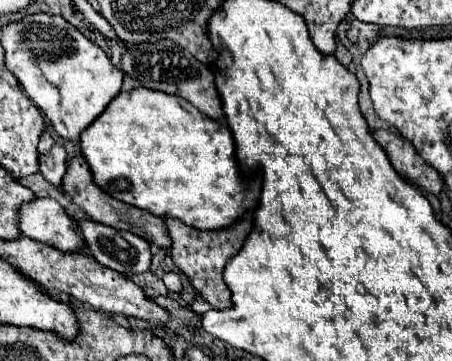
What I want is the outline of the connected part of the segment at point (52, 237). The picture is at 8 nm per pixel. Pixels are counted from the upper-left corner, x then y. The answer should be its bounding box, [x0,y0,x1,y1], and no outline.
[20,198,84,252]

